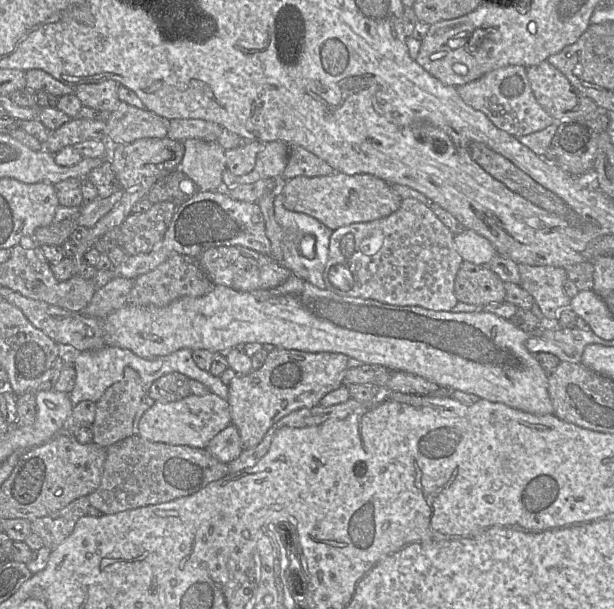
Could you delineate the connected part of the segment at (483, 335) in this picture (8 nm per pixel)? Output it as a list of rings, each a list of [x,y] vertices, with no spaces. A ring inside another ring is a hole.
[[[294,274],[272,289],[243,292],[215,285],[204,296],[181,297],[165,307],[124,305],[106,316],[103,323],[105,346],[128,349],[144,359],[167,356],[183,348],[226,353],[242,343],[272,344],[276,348],[308,353],[342,353],[363,364],[377,364],[392,371],[413,373],[443,388],[472,393],[480,400],[503,403],[538,416],[554,414],[554,407],[548,393],[549,374],[526,348],[527,339],[541,337],[554,342],[568,355],[575,353],[572,332],[557,322],[523,331],[510,320],[491,312],[435,311],[421,306],[392,305],[374,299],[344,296],[326,288],[320,289]]]

